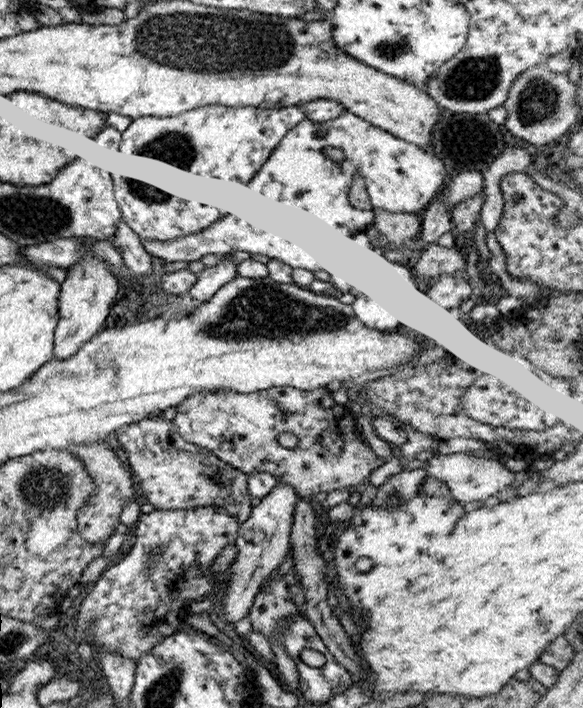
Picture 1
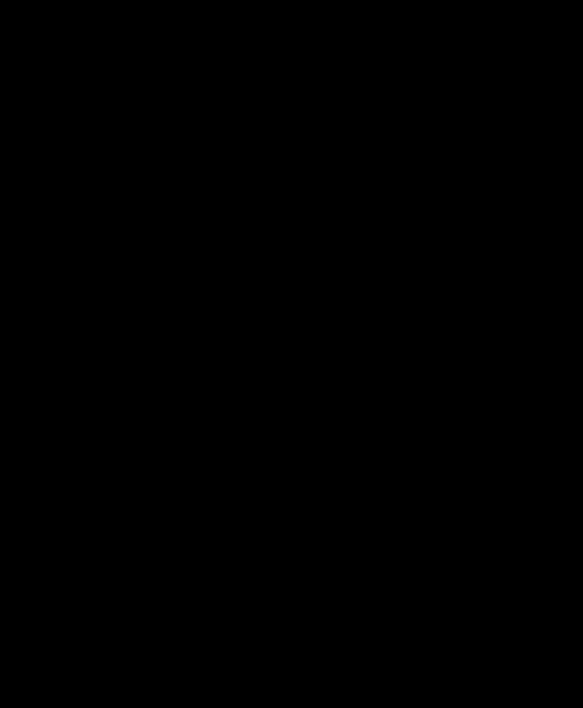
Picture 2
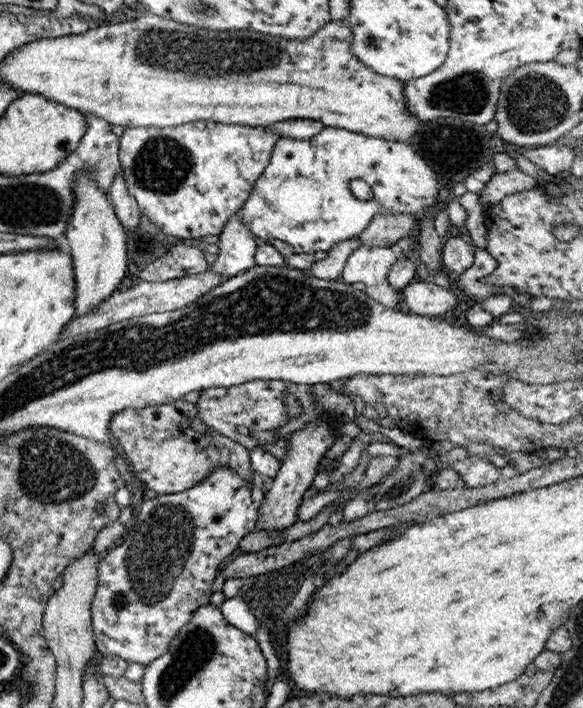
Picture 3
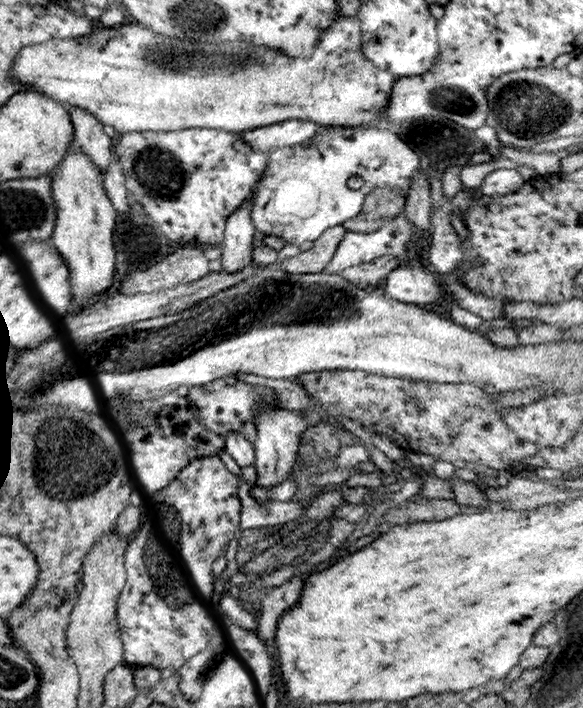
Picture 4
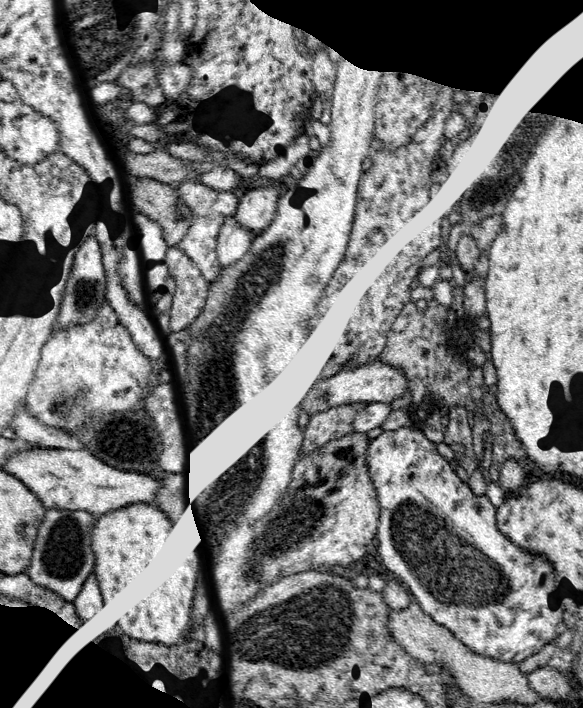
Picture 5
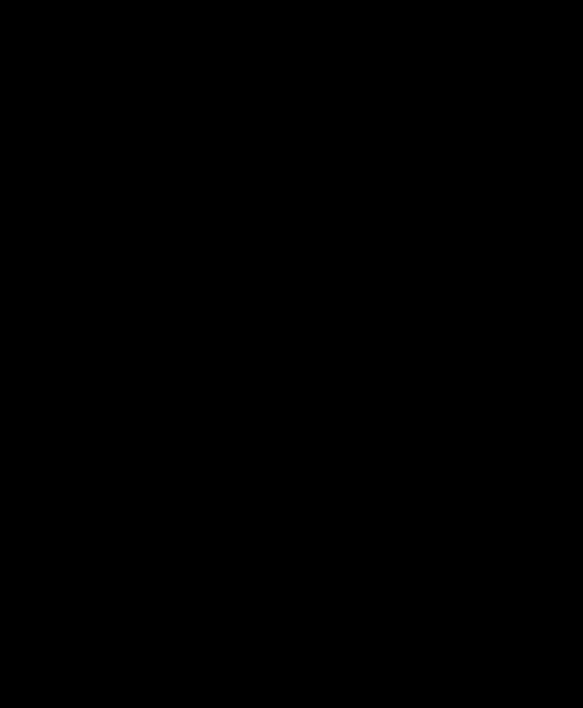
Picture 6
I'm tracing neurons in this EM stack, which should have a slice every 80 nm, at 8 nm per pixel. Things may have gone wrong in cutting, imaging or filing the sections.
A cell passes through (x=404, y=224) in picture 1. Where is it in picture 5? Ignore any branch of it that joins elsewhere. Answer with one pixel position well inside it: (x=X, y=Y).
(x=155, y=199)

